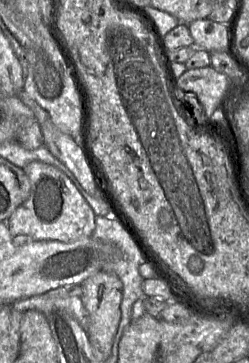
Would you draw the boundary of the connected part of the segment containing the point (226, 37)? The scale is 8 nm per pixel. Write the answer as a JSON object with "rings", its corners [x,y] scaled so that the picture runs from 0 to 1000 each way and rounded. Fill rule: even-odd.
{"rings":[[[795,52],[759,63],[755,77],[787,132],[811,132],[835,143],[908,143],[928,157],[928,96],[908,66],[839,52]]]}

